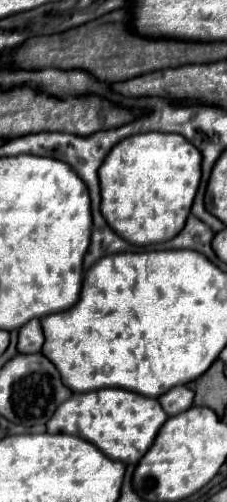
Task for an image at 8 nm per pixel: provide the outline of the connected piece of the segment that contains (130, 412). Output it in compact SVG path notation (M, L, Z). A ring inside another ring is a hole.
M97 389L97 391L89 391L89 393L73 393L69 401L61 403L57 407L57 413L53 413L53 417L47 421L47 433L69 433L69 435L77 435L83 437L85 441L91 441L93 445L97 445L107 457L117 459L121 463L137 463L147 449L151 447L159 427L167 421L165 411L161 409L159 401L153 397L145 397L127 389Z

